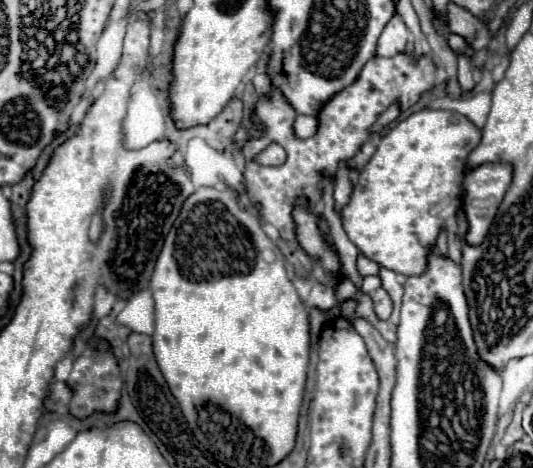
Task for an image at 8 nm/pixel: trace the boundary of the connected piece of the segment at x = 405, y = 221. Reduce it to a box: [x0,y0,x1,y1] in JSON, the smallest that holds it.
[342,110,512,276]

